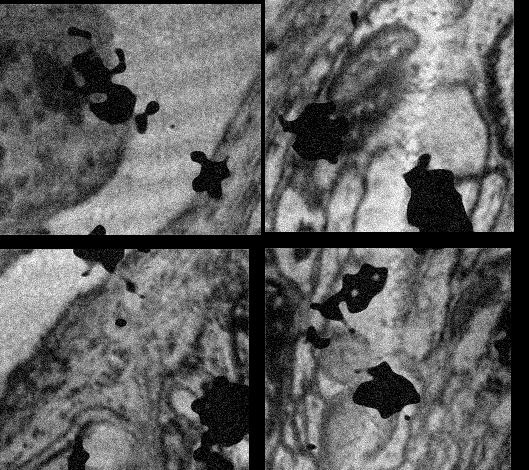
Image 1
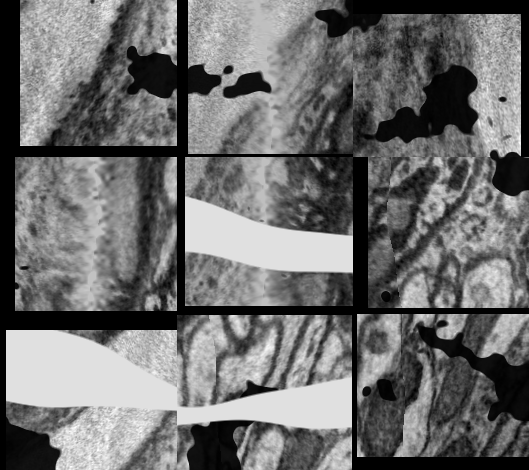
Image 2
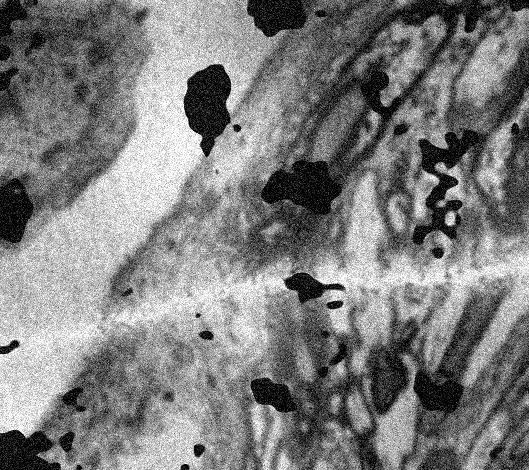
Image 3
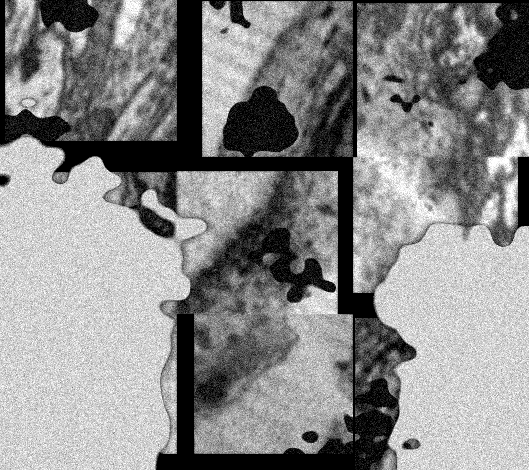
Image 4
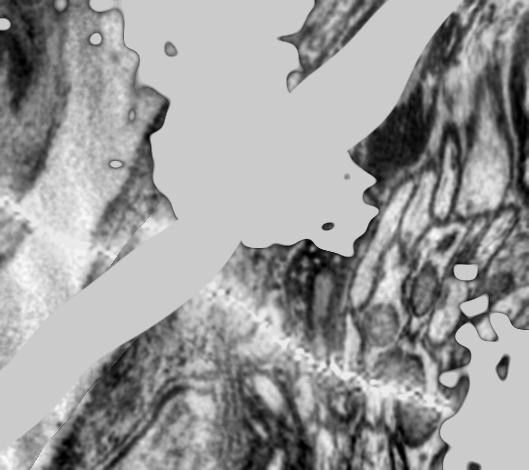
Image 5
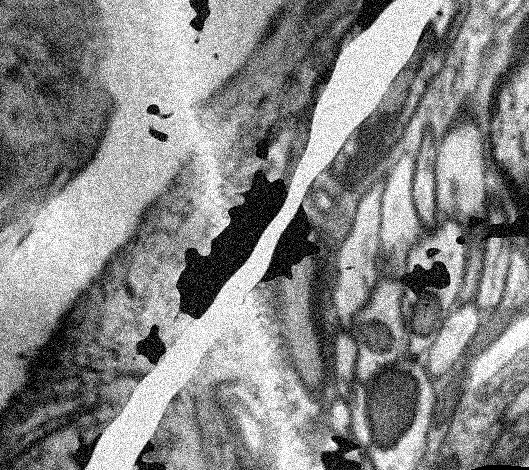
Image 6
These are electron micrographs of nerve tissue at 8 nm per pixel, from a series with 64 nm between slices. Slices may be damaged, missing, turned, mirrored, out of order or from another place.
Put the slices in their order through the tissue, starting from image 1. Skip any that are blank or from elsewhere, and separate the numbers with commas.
1, 5, 6, 2, 3, 4

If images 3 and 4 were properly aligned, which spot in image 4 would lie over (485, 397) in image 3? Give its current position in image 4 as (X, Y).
(140, 56)

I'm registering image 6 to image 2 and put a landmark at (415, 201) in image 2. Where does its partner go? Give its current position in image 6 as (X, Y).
(410, 75)

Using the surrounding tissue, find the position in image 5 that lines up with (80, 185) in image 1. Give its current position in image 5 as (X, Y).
(14, 180)

